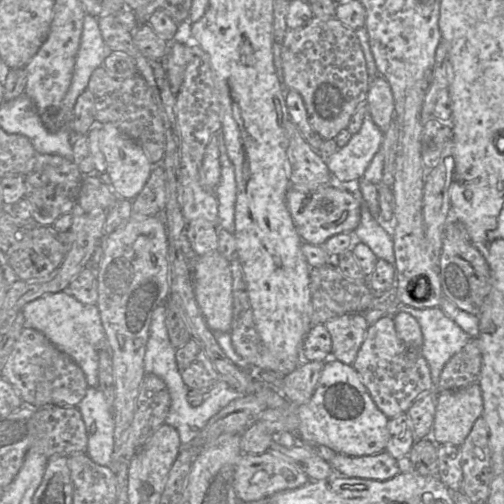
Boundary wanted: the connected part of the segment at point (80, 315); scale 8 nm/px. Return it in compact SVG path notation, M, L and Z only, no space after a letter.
M60 291L46 293L27 303L21 312L24 327L43 333L56 348L68 355L82 369L89 387L98 387L98 352L108 348L109 342L97 304L83 304L67 291Z

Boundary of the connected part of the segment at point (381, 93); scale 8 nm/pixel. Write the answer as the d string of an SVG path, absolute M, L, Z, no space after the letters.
M381 75L371 79L366 107L373 122L384 133L394 120L395 102L388 81Z

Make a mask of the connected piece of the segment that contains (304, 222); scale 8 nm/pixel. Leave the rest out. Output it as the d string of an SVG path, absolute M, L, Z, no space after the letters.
M334 178L330 184L311 192L290 187L286 203L299 236L303 242L313 245L322 245L340 233L353 233L361 218L361 201L353 193L340 188Z

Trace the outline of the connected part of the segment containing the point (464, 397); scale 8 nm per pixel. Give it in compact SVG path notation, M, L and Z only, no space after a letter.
M477 383L460 390L438 393L430 438L435 444L460 446L482 413L483 397Z

